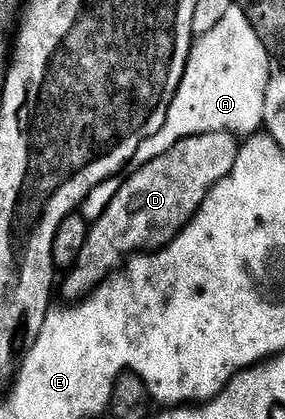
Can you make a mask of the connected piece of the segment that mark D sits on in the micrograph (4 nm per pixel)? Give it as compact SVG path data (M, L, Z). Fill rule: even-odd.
M202 133L181 139L165 155L138 166L136 173L120 184L113 203L88 228L77 263L61 281L64 302L78 303L94 293L112 273L124 268L125 259L136 251L158 251L173 240L194 219L212 187L231 174L240 144L234 133Z

